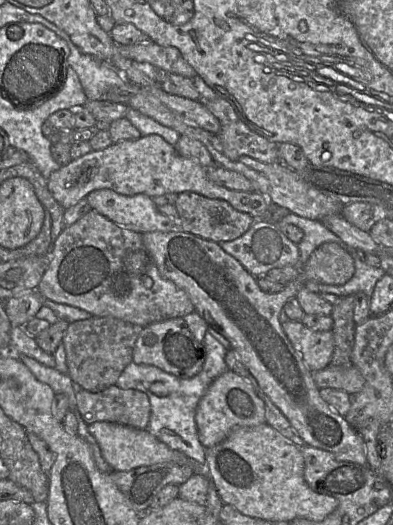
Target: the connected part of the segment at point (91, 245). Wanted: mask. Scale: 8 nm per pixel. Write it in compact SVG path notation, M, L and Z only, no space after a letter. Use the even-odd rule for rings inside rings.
M91 210L73 224L66 226L55 240L48 267L38 285L37 293L43 299L85 310L93 317L114 317L142 327L172 318L183 318L193 313L195 308L188 295L161 276L143 244L142 234L119 226Z

